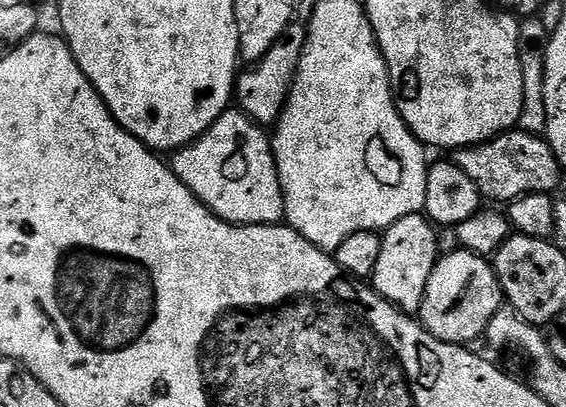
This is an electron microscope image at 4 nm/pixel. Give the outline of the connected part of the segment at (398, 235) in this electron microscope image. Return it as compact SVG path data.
M421 213L407 215L390 229L384 230L379 263L375 263L371 278L372 288L402 313L420 314L423 295L427 291L427 279L431 279L431 271L437 266L438 260L437 229L433 222Z

